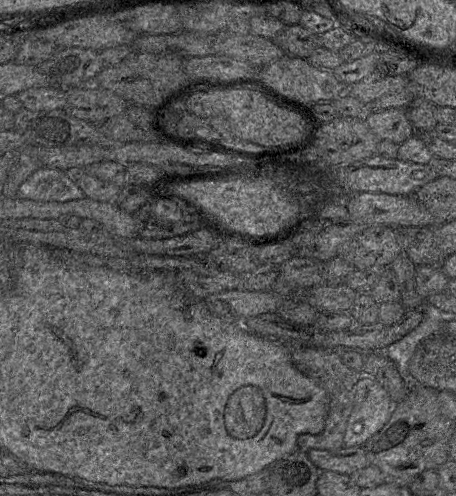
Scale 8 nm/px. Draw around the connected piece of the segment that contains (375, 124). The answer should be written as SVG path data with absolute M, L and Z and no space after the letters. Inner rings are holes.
M403 108L373 111L365 123L380 140L390 140L399 145L414 134L414 127Z

